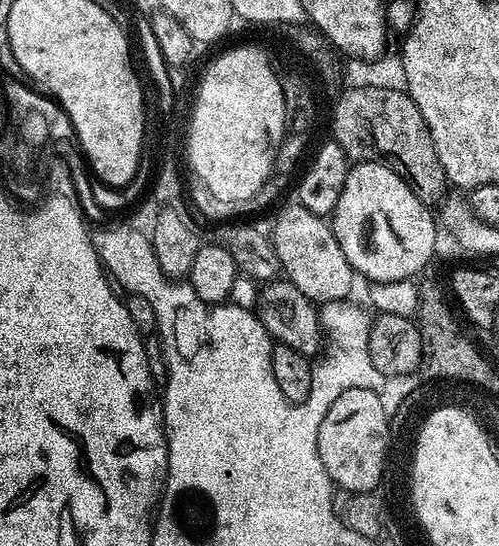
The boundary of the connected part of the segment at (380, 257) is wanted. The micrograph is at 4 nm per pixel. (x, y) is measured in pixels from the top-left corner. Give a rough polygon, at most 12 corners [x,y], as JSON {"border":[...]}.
{"border":[[354,162],[332,213],[366,280],[423,273],[439,227],[384,162]]}

